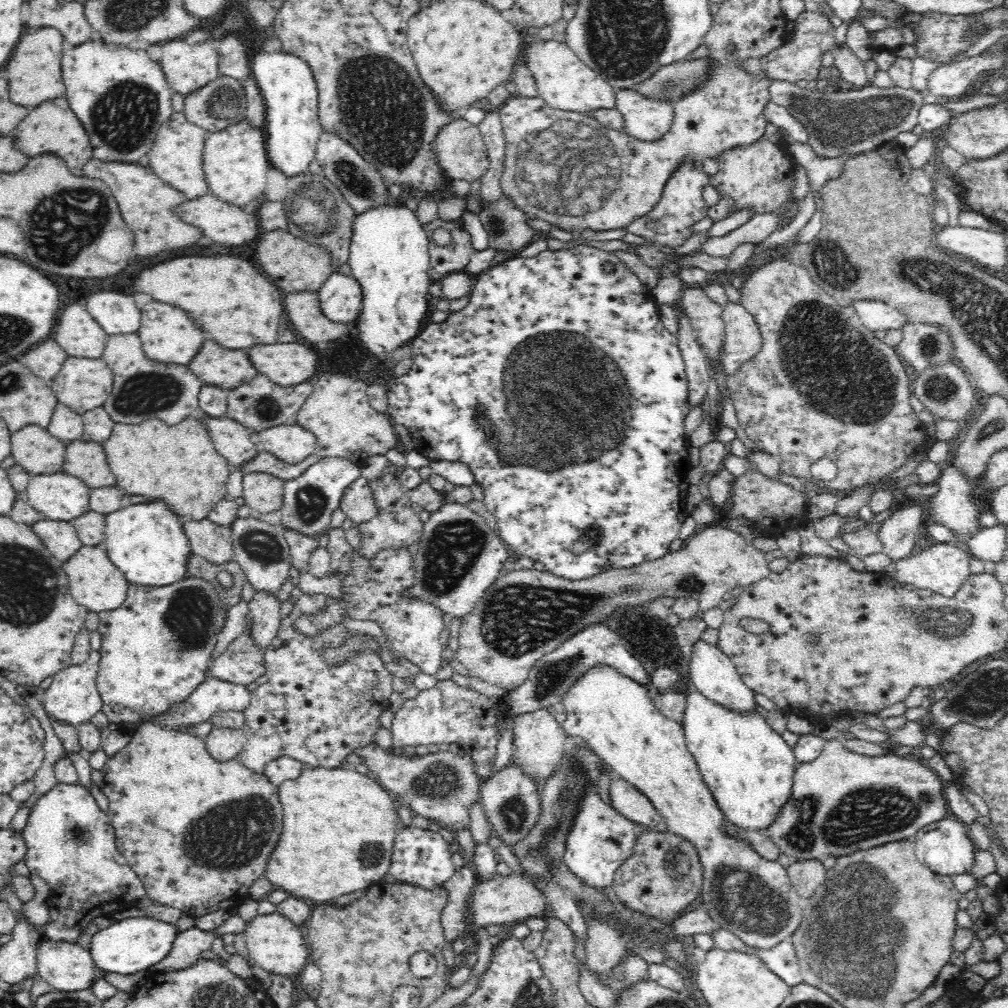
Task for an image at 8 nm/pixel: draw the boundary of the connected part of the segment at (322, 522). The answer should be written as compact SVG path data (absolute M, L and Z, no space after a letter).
M339 457L321 459L316 465L304 470L298 478L286 480L282 486L284 498L280 512L283 529L294 530L312 538L329 530L332 512L339 508L344 489L360 477L361 465Z

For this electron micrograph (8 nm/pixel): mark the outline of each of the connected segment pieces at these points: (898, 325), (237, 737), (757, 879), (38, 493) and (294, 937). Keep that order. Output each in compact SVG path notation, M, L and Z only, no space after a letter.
M854 300L852 306L868 331L902 329L909 322L908 317L898 309L879 300Z
M214 727L202 739L210 756L220 762L236 759L245 746L245 732L242 729Z
M596 666L574 681L561 703L566 713L566 720L562 724L565 732L580 736L587 742L604 764L649 798L662 815L668 831L695 846L704 874L700 906L714 919L718 929L728 930L746 945L761 949L772 948L789 940L790 934L796 931L796 926L792 926L789 905L797 904L801 896L791 887L787 870L776 861L764 859L747 842L725 832L723 824L730 822L720 810L711 790L703 781L692 753L686 747L682 725L656 709L648 688L608 666Z
M64 472L32 474L25 488L27 503L37 510L43 519L68 522L91 510L89 489L83 480Z
M277 911L271 914L256 915L247 924L244 934L250 961L267 972L291 977L301 973L300 970L310 962L309 950L300 926Z

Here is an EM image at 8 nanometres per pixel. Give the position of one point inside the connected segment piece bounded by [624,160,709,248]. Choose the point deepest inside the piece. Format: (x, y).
(668, 224)

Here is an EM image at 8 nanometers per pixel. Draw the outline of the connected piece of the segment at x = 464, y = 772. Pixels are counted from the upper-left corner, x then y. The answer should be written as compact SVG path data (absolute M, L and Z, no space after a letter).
M372 743L360 746L352 753L363 758L362 764L368 766L370 776L393 796L398 795L401 803L412 808L416 814L445 826L454 834L462 828L471 828L470 807L474 802L479 802L482 783L471 757L450 751L409 757L401 752L387 754L384 750Z

